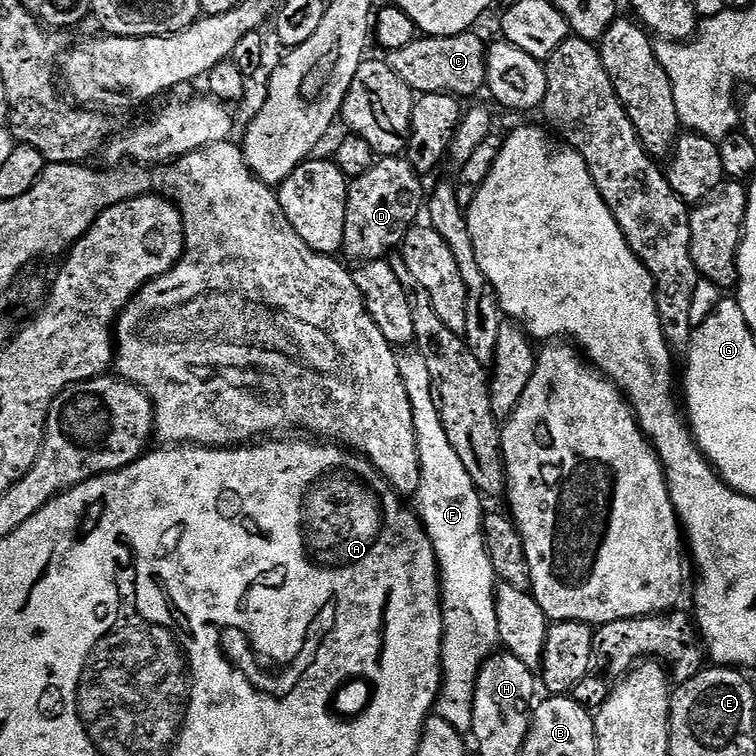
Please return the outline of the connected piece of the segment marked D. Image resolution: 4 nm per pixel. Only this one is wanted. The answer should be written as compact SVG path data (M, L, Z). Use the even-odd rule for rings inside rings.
M403 155L380 156L370 170L355 177L349 183L346 198L343 255L355 262L367 262L385 259L393 250L399 249L410 225L419 221L416 220L419 216L421 219L426 204L426 188L424 192L424 184L420 180L423 180L421 173L416 172Z

